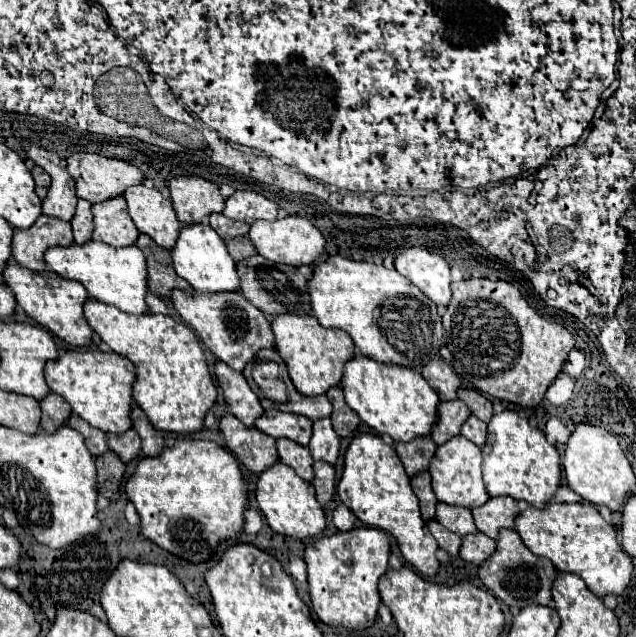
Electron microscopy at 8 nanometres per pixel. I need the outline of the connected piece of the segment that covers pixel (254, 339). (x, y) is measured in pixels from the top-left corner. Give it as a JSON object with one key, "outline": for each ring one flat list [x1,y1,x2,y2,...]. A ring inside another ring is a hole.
{"outline":[[173,289,171,301,179,311,179,315,183,317,183,321,201,337,205,347,235,371,243,371,243,367,255,357,259,349,275,345,269,319,255,305,251,305,241,291,189,293,183,289]]}

